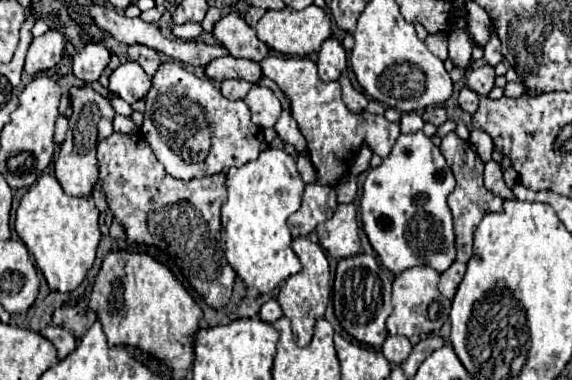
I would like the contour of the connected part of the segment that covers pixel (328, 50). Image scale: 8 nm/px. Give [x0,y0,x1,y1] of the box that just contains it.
[317,38,347,82]

